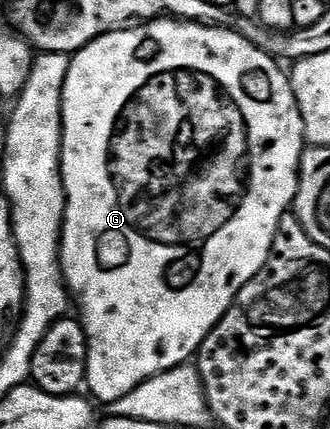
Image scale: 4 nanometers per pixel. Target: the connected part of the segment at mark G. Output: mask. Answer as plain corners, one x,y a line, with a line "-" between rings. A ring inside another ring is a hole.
160,17
158,21
144,21
134,27
118,29
112,33
101,35
93,39
81,51
77,51
71,57
69,75
65,79
63,88
63,154
61,155
61,171
63,172
63,186
67,196
67,206
63,216
63,238
59,244
59,262
63,268
63,279
67,283
70,296
79,304
78,316
83,323
83,330
87,336
87,380
85,389
96,402
108,401
114,403
120,401
129,391
133,391
141,383
161,375
165,371
175,369
178,365
186,365
198,354
199,349
205,343
205,339
217,327
217,323
229,311
229,307
235,302
235,296
261,271
261,267
269,259
269,251
273,247
273,239
277,235
277,227
281,219
294,206
297,187
299,186
299,164
303,158
305,138
303,135
303,120
297,99
293,95
290,76
285,72
284,66
276,58
269,56
264,49
258,49
249,39
245,39
234,28
221,25
198,25
192,21
176,21
173,17

